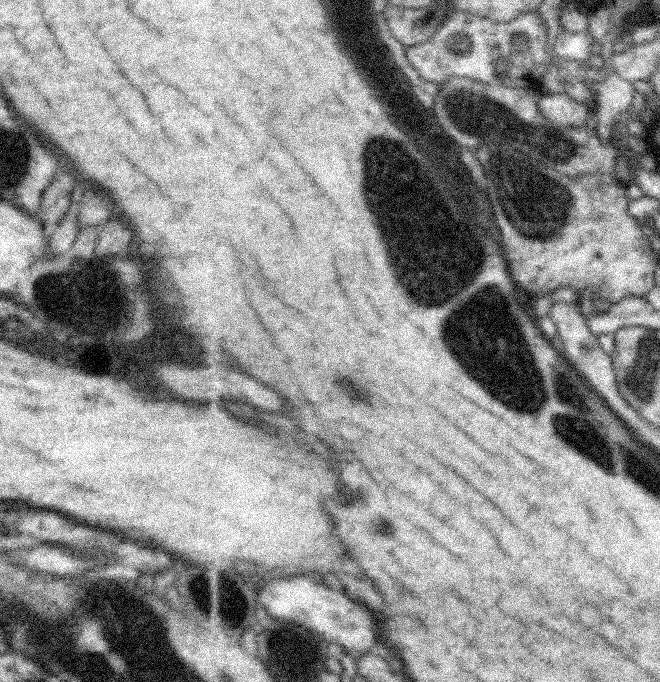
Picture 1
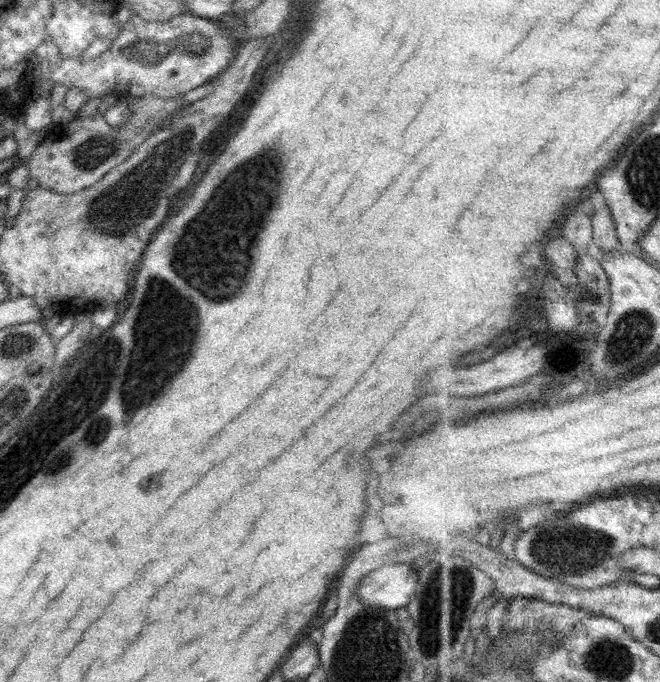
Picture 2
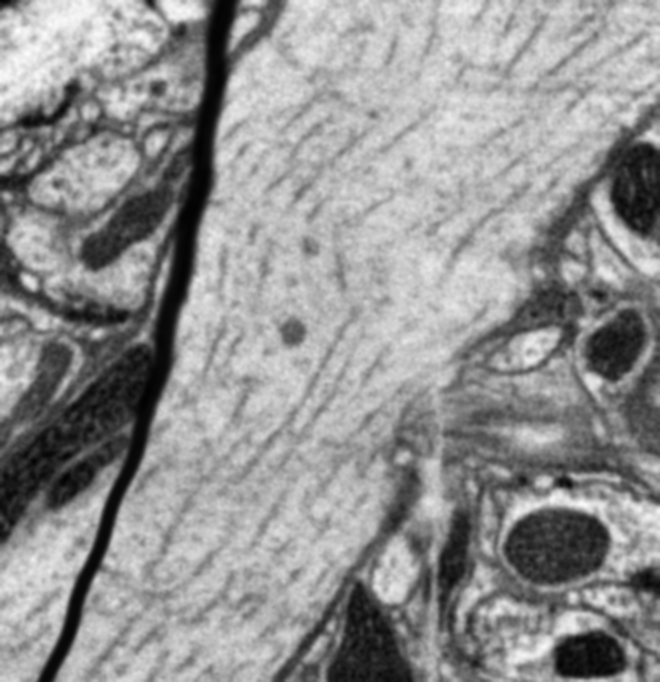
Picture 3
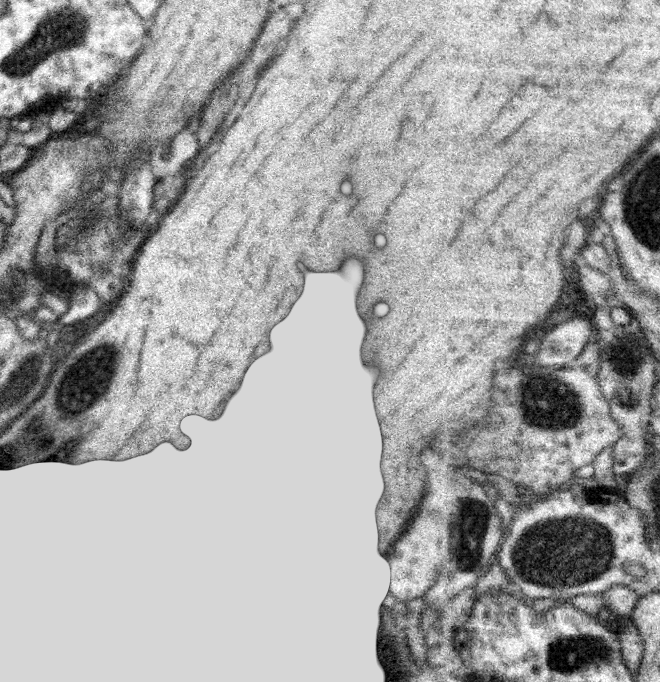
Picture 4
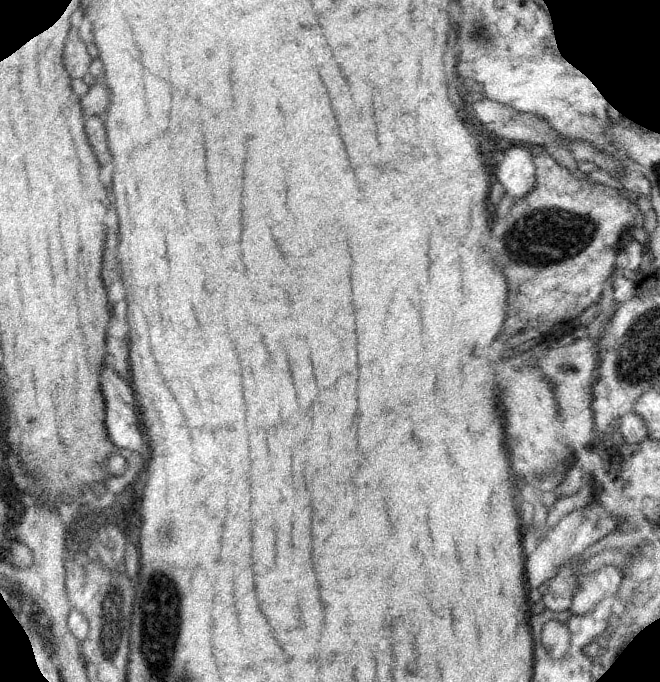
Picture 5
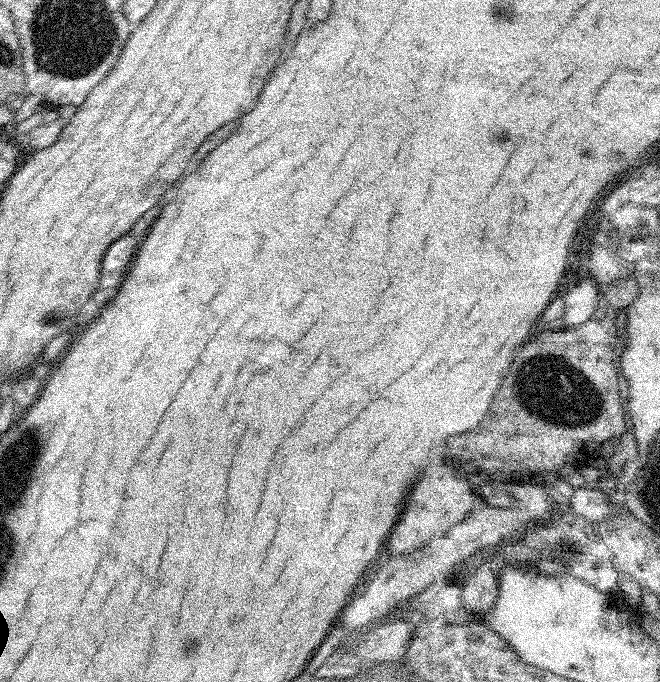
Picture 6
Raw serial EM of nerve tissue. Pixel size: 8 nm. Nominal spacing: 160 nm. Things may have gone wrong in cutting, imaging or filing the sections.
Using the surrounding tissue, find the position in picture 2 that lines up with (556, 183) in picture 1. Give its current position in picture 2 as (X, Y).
(103, 183)

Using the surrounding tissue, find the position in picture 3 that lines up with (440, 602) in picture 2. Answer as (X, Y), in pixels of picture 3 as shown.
(428, 606)

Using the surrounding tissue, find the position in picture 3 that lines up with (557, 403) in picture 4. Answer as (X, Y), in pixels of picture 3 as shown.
(543, 394)

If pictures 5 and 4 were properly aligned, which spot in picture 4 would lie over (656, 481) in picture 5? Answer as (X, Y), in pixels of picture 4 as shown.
(484, 662)

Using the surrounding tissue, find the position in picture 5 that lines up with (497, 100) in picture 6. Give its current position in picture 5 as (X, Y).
(303, 50)

